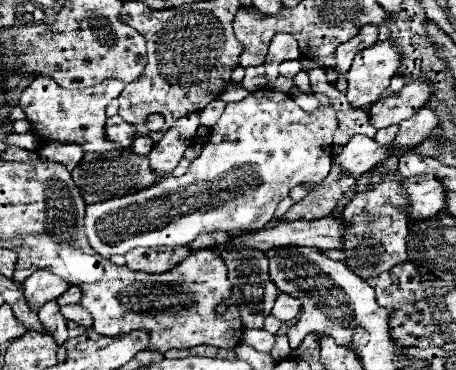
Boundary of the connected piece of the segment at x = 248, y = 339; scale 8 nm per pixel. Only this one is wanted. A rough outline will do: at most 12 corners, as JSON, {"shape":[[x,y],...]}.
{"shape":[[263,328],[243,330],[241,342],[271,352],[275,336]]}

